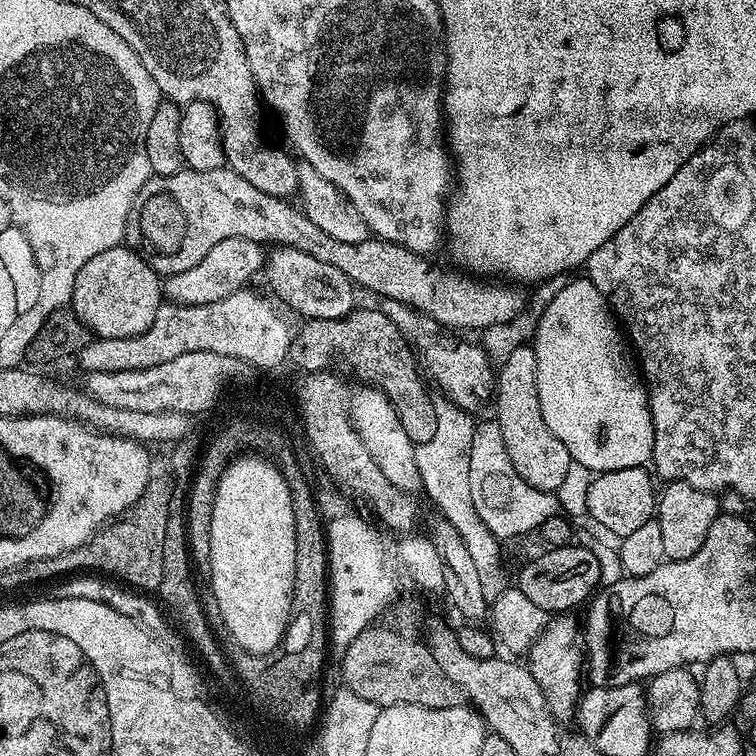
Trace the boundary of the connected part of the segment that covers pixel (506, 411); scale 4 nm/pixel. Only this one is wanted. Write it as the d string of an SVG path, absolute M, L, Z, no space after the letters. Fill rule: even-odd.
M531 343L522 345L502 360L494 376L495 400L494 419L501 427L506 453L515 470L530 486L555 493L574 461L570 450L550 434L550 426L546 426L546 418L542 418L542 406L538 402L538 358Z

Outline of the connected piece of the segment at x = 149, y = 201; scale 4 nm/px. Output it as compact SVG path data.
M227 166L219 168L218 170L206 170L205 172L199 172L190 167L185 167L183 172L178 174L170 174L169 176L149 176L148 180L142 186L142 190L137 194L134 206L130 210L128 215L128 221L126 222L126 230L124 231L123 243L127 247L131 248L133 252L138 253L141 258L146 261L148 265L160 273L161 277L167 278L178 274L182 270L190 270L190 266L198 266L198 262L202 262L202 258L206 258L206 253L214 246L218 246L218 242L223 242L225 238L246 238L247 240L253 240L259 244L265 245L268 240L273 240L271 243L276 246L283 246L286 248L293 248L294 250L302 250L302 254L310 254L314 258L318 258L318 262L330 262L330 266L338 266L338 270L342 270L342 274L346 274L346 278L352 280L353 285L359 286L360 284L364 288L369 288L376 296L385 296L388 300L397 300L400 304L405 304L405 309L411 310L413 313L419 314L432 324L441 324L444 328L477 328L477 330L483 330L490 326L495 326L499 323L509 322L524 308L526 301L526 292L520 288L521 285L516 282L501 282L496 278L481 278L476 274L465 274L460 270L452 270L456 272L447 272L444 268L435 268L432 264L427 264L425 257L419 252L411 252L406 250L402 246L392 244L388 240L381 240L379 238L369 238L360 244L350 244L346 242L338 242L336 238L330 238L330 234L325 234L321 228L314 226L314 222L310 222L310 218L299 207L294 208L285 197L271 196L270 194L262 194L262 190L255 189L254 186L250 186L250 182L246 182L246 178L242 178L237 174L233 168Z

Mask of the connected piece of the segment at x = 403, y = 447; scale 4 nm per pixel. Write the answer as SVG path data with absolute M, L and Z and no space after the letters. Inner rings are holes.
M360 386L357 389L357 392L353 391L351 393L348 406L350 414L352 415L352 424L355 426L356 432L362 438L363 444L370 451L371 457L378 462L378 466L382 470L382 474L385 474L387 480L393 482L403 492L417 493L422 487L422 482L416 464L416 445L406 430L402 429L401 419L398 418L394 406L388 401L386 394L379 392L377 388Z

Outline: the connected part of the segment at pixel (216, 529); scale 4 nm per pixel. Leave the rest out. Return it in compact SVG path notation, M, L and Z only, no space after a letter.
M237 455L229 463L221 474L220 482L217 486L216 498L213 502L213 522L210 527L210 554L207 563L212 564L212 596L216 599L216 604L220 607L220 616L224 619L224 624L228 627L230 635L236 639L236 648L245 652L251 652L253 656L268 656L285 643L284 631L288 628L288 619L294 613L293 594L294 580L296 572L296 506L290 486L289 477L280 473L280 468L276 464L271 464L264 456L243 456Z

